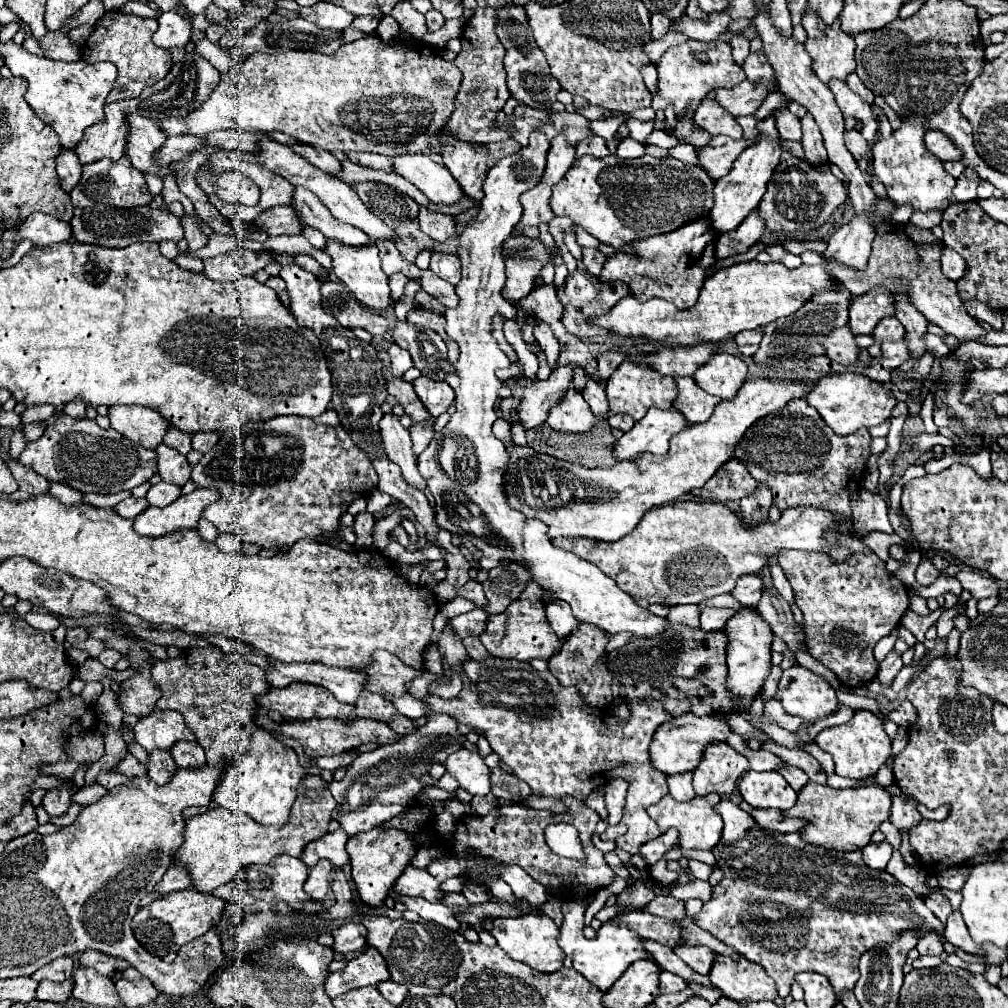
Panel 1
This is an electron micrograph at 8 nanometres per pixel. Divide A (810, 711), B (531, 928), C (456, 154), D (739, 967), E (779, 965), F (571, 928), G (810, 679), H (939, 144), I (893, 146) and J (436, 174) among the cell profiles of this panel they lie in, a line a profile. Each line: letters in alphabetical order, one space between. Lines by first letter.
A G
B
C
D
E
F
H
I
J

